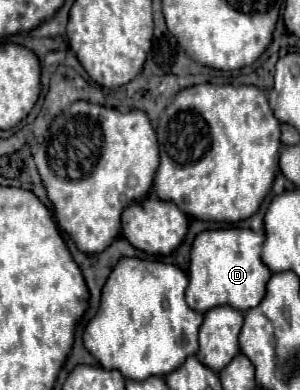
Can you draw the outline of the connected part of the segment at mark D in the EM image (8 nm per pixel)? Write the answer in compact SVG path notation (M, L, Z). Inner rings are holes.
M217 228L199 232L189 256L189 286L185 292L187 304L201 314L223 304L241 312L257 306L265 296L265 284L271 278L271 270L261 260L263 242L265 234L249 228Z

